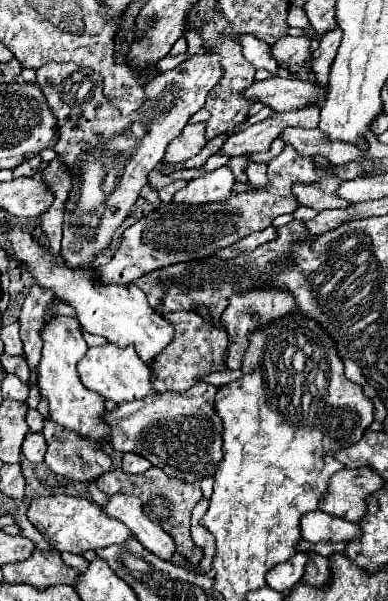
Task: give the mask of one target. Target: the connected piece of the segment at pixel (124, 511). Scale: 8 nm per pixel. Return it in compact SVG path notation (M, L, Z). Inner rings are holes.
M117 492L109 496L103 510L109 518L123 522L133 532L133 536L139 538L139 542L155 556L169 560L175 554L173 538L143 514L143 506L139 498Z

